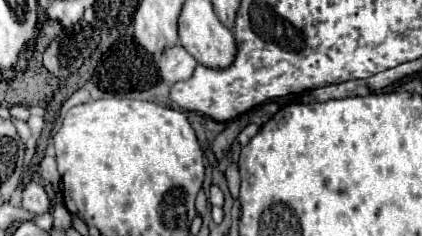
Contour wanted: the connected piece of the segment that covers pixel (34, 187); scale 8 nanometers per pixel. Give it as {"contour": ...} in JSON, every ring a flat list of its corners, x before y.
{"contour":[[30,181,28,187,24,189,24,193,22,193,22,209,26,209,28,213,34,213,34,215,48,213,50,199,48,199,44,187,38,181]]}

